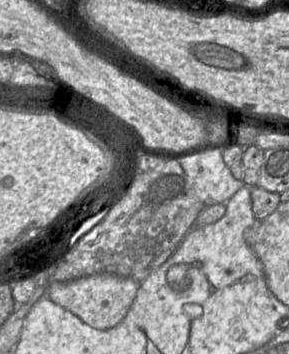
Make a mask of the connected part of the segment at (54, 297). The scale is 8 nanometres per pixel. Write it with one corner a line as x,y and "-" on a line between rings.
98,273
83,276
69,282
51,282
47,297
59,306
71,311
95,329
110,329
120,323
131,307
139,282
116,274

